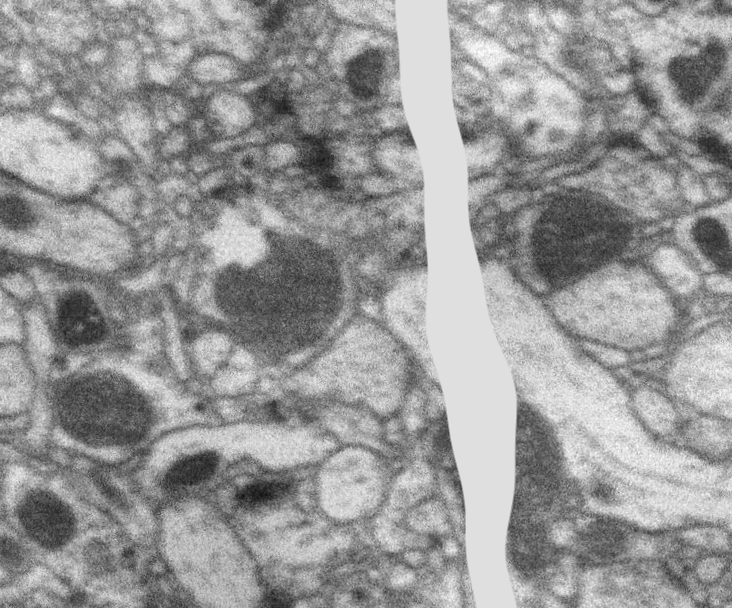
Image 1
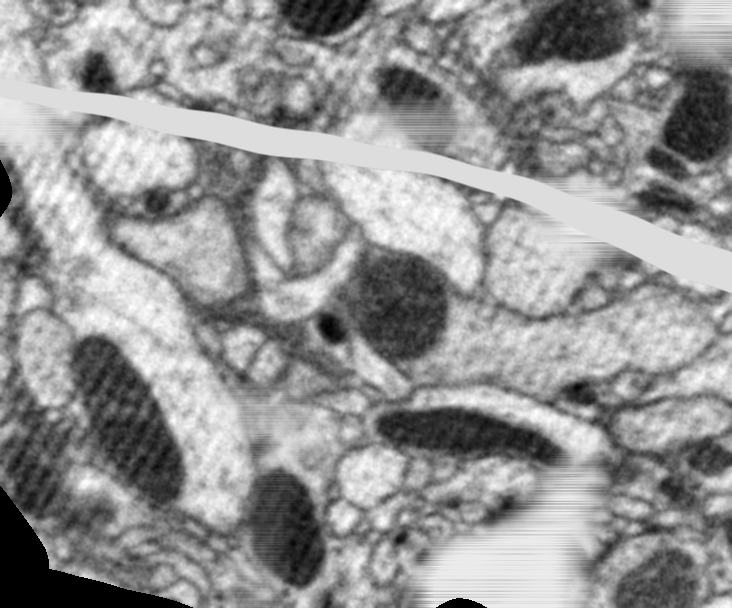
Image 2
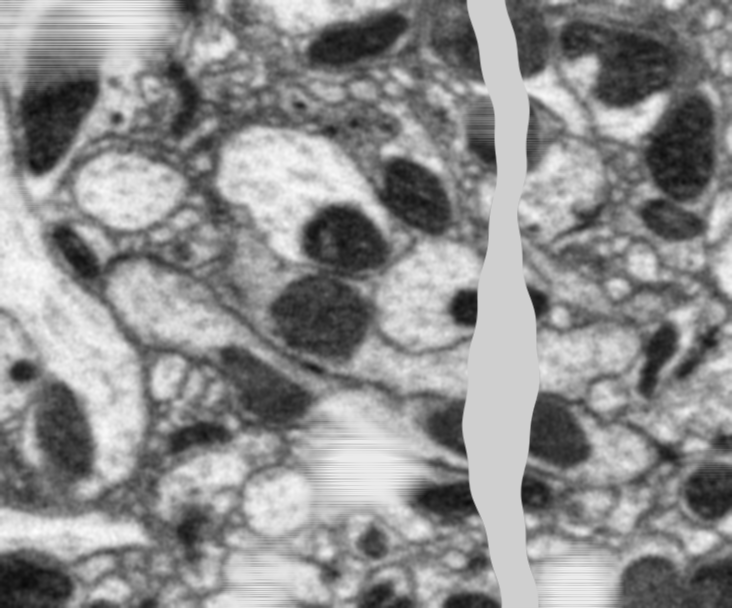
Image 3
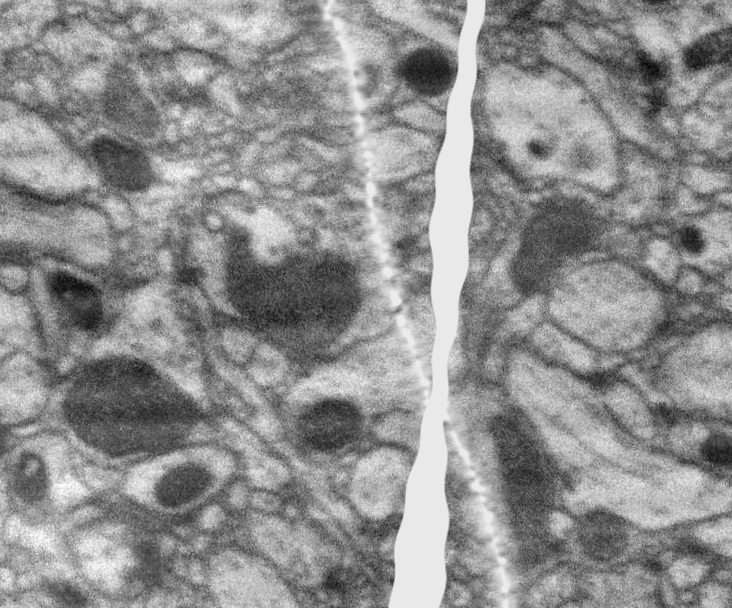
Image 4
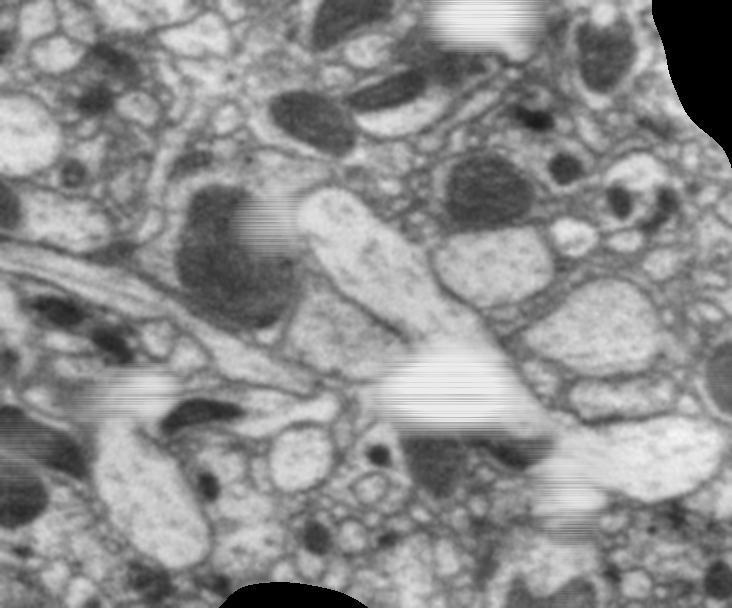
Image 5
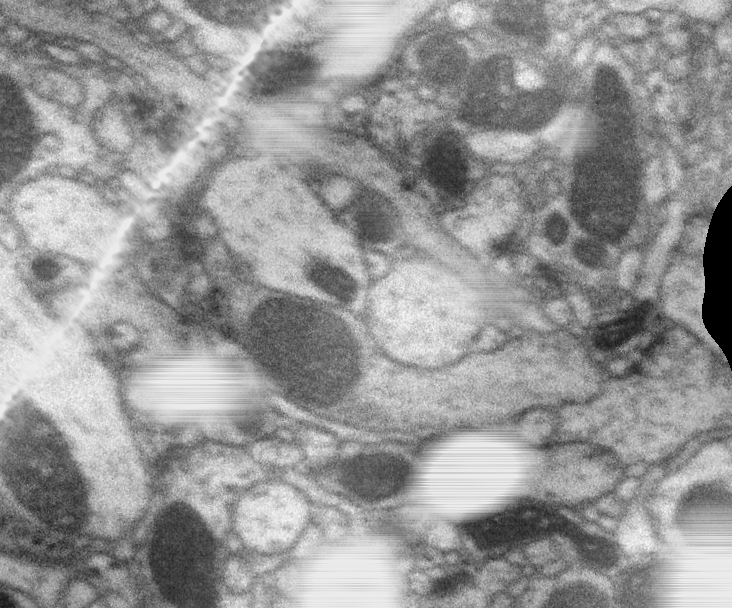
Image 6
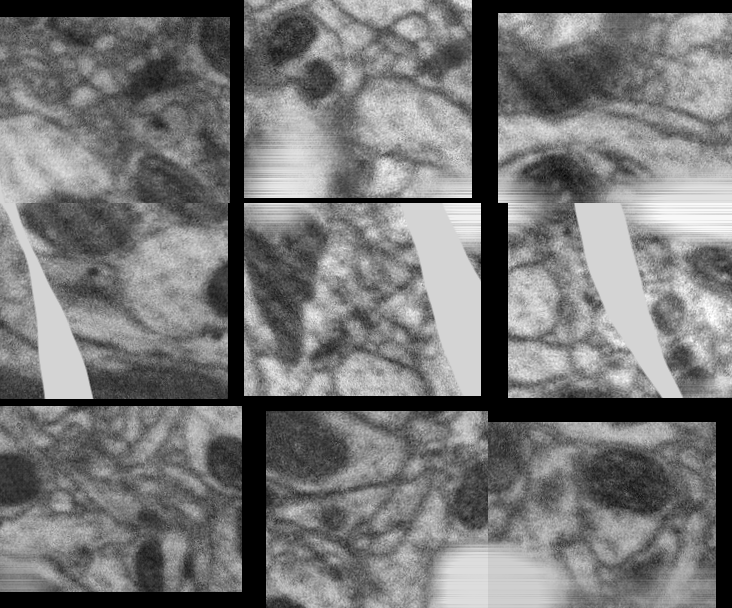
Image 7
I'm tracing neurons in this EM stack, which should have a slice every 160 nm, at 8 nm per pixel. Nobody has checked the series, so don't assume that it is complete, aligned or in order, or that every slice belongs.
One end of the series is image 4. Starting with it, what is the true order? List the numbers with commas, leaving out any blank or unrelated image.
4, 1, 5, 2, 6, 3, 7

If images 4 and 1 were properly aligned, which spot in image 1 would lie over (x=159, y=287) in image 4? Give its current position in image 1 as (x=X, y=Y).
(x=150, y=283)

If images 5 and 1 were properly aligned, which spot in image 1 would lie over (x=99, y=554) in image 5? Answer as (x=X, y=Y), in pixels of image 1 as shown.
(x=132, y=583)

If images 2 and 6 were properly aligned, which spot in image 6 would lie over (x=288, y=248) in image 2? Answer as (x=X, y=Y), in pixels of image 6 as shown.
(x=199, y=298)

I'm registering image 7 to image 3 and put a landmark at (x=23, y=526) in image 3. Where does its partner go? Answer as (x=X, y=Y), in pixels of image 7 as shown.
(x=540, y=136)

